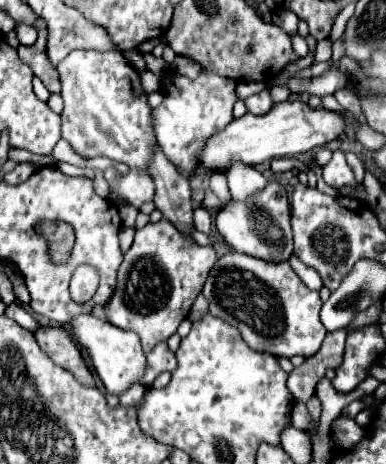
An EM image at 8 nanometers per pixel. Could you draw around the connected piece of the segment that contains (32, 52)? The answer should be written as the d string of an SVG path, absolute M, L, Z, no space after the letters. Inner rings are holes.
M39 16L33 24L37 28L37 41L31 46L20 45L17 48L18 56L27 64L33 74L45 84L49 92L59 92L59 75L57 69L52 66L47 56L47 26L45 20ZM31 56L31 60L29 60Z

